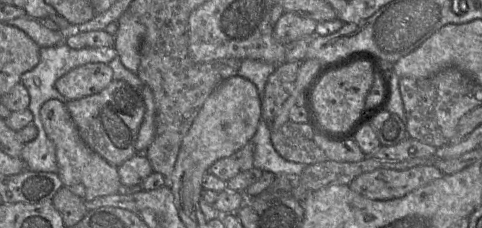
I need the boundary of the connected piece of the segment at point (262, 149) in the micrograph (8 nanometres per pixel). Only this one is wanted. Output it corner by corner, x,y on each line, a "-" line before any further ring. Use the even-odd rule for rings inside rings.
265,120
259,121
253,143
253,167
277,176
298,178
307,165
284,159
271,142
271,129

